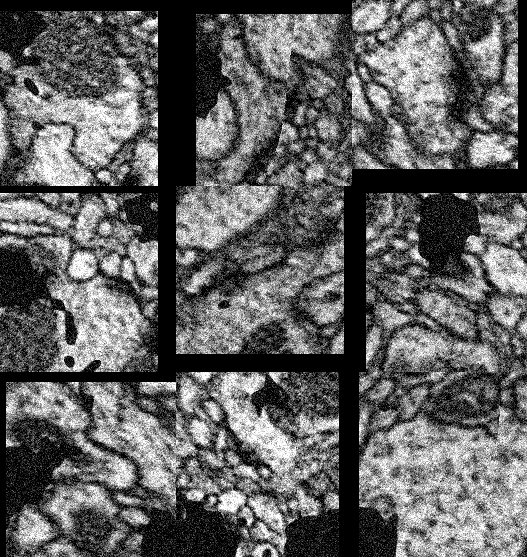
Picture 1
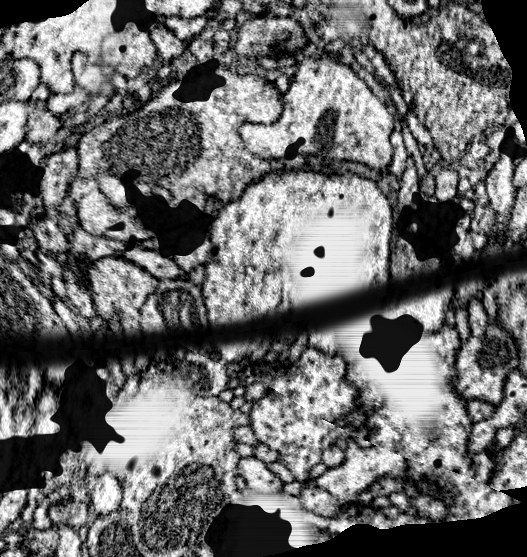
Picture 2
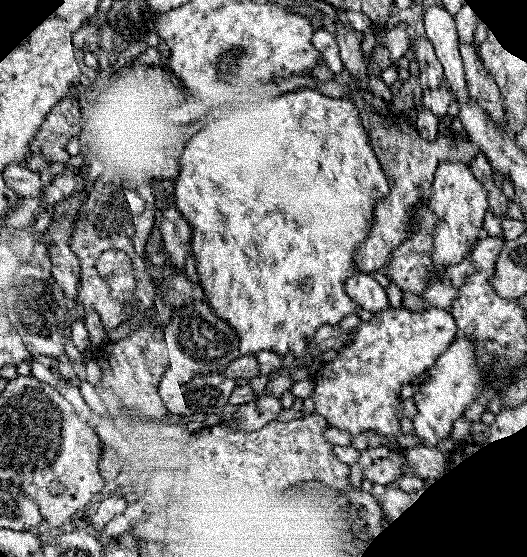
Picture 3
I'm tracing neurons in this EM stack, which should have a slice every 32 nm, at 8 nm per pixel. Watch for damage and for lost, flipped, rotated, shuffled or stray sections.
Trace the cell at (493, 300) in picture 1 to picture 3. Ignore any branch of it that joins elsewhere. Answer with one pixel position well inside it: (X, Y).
(23, 244)

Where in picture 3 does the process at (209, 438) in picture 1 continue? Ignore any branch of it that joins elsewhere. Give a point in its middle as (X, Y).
(108, 509)

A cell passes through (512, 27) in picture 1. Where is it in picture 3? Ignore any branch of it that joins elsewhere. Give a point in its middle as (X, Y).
(270, 362)

